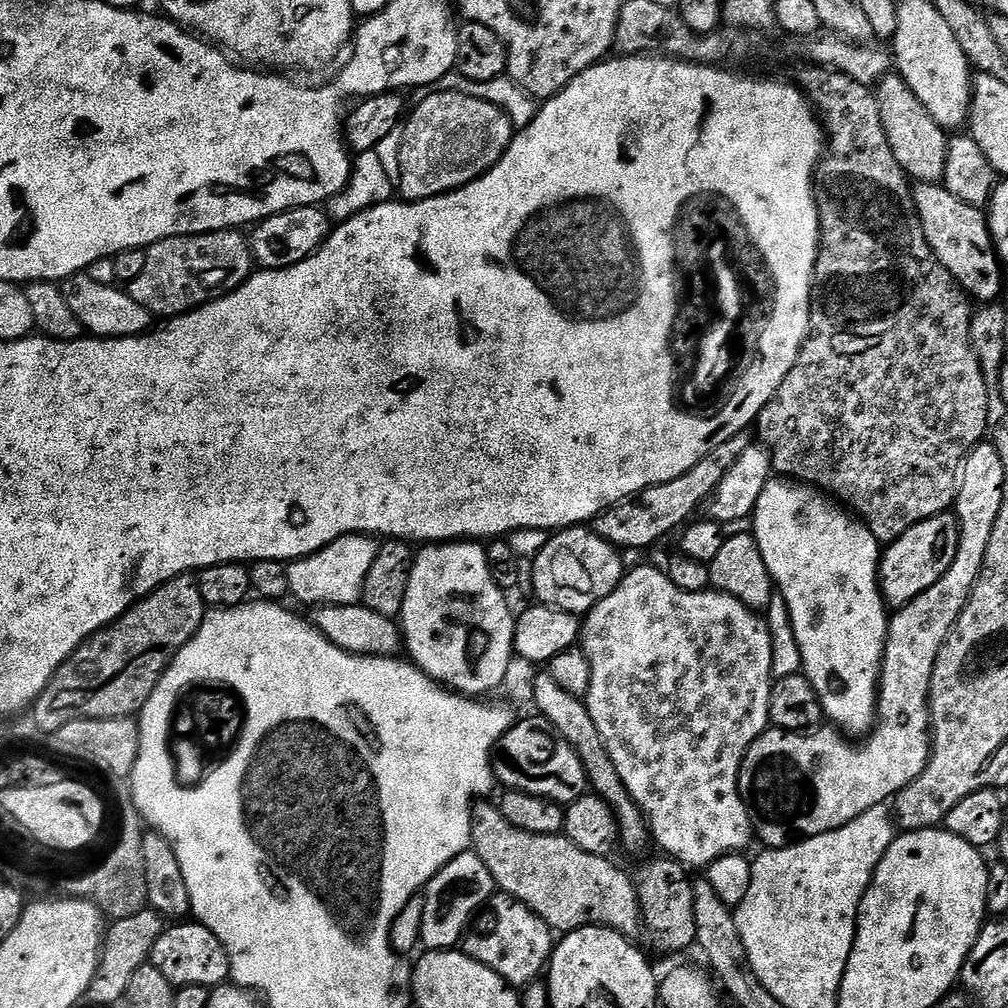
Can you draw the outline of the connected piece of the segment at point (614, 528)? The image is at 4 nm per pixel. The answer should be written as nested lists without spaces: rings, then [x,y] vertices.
[[[751,431],[734,434],[734,438],[722,442],[722,446],[718,446],[710,455],[702,458],[702,462],[686,470],[686,474],[653,488],[645,488],[639,496],[615,504],[614,507],[600,513],[594,521],[594,531],[603,540],[613,544],[617,550],[648,548],[651,544],[658,543],[663,536],[683,529],[697,515],[695,512],[705,507],[708,499],[716,493],[716,487],[720,485],[722,478],[726,478],[730,466],[734,466],[734,462],[738,462],[738,458],[742,458],[745,450],[753,447],[753,444],[754,436]]]

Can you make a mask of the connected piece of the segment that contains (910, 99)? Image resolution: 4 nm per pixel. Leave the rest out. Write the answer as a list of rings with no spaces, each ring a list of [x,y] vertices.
[[[898,74],[885,76],[875,85],[874,91],[890,150],[894,150],[894,158],[898,158],[902,170],[913,181],[921,184],[940,184],[944,178],[948,153],[949,137],[945,129],[940,128],[934,118],[930,118],[926,106],[918,102],[914,90],[910,90],[910,86],[906,86]]]

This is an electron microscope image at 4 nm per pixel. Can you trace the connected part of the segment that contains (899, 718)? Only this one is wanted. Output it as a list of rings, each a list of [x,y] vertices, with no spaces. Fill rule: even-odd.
[[[990,442],[977,444],[964,459],[964,467],[960,470],[960,492],[956,495],[954,505],[958,539],[950,570],[946,570],[946,574],[942,574],[942,578],[938,578],[934,586],[918,594],[918,598],[910,601],[905,608],[899,609],[888,621],[888,641],[880,667],[876,723],[866,738],[859,743],[853,742],[832,726],[821,726],[803,734],[772,726],[750,746],[740,767],[740,797],[749,807],[755,839],[761,840],[765,849],[787,848],[797,840],[838,830],[846,826],[846,822],[858,818],[858,814],[866,814],[866,810],[879,804],[888,804],[903,788],[910,786],[910,782],[914,782],[914,778],[918,778],[922,770],[926,770],[932,753],[932,715],[928,709],[928,691],[934,674],[934,662],[954,622],[958,622],[962,610],[968,605],[978,574],[982,570],[982,558],[986,558],[986,546],[990,546],[995,518],[1002,503],[1002,488],[1003,470],[998,451]]]

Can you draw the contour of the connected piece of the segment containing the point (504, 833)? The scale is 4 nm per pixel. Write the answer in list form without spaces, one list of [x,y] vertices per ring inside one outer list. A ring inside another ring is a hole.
[[[495,803],[475,805],[472,814],[472,843],[471,851],[475,852],[478,858],[482,858],[482,862],[486,866],[486,870],[490,870],[490,874],[494,878],[497,889],[514,897],[518,902],[522,902],[530,910],[534,910],[534,914],[538,914],[538,918],[542,918],[548,923],[549,928],[560,934],[567,934],[578,930],[579,928],[609,928],[615,932],[620,932],[630,941],[637,939],[636,935],[642,932],[642,913],[640,911],[640,900],[636,897],[636,886],[631,875],[627,876],[622,869],[606,856],[598,854],[586,854],[586,850],[578,850],[578,846],[574,846],[574,842],[570,842],[567,836],[561,834],[559,836],[551,836],[550,834],[530,834],[526,830],[518,830],[514,826],[510,826],[510,822],[506,822],[506,818],[500,813],[499,807]]]

